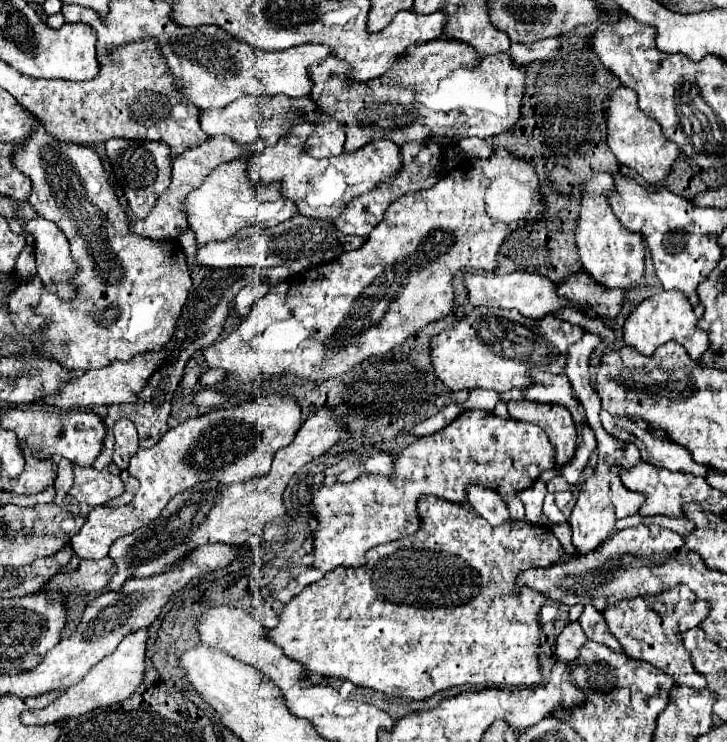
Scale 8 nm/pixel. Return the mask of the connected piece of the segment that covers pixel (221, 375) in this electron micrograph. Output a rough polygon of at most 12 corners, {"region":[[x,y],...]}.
{"region":[[209,369],[199,378],[200,383],[212,387],[225,379],[222,369]]}

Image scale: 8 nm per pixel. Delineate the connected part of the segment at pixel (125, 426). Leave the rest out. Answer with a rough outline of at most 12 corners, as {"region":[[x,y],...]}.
{"region":[[131,421],[113,425],[113,463],[127,469],[139,451],[137,429]]}

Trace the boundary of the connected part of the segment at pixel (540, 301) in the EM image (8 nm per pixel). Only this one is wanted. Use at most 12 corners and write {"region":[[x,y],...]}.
{"region":[[463,273],[475,307],[545,317],[563,305],[543,275]]}

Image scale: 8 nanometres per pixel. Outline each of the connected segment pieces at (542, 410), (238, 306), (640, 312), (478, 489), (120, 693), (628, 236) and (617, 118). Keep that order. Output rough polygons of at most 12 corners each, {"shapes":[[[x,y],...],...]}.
{"shapes":[[[509,401],[509,415],[539,425],[555,449],[547,491],[573,489],[561,475],[577,451],[577,429],[563,405]],[[247,285],[235,297],[235,311],[247,317],[255,299],[269,291],[269,285]],[[661,291],[625,319],[623,341],[643,355],[669,341],[697,361],[703,305]],[[467,485],[469,505],[491,525],[509,521],[499,493]],[[147,629],[127,635],[25,725],[75,719],[141,685]],[[607,171],[581,187],[575,241],[605,287],[645,285],[643,237],[609,205]],[[625,85],[609,93],[607,143],[647,183],[679,147]]]}

